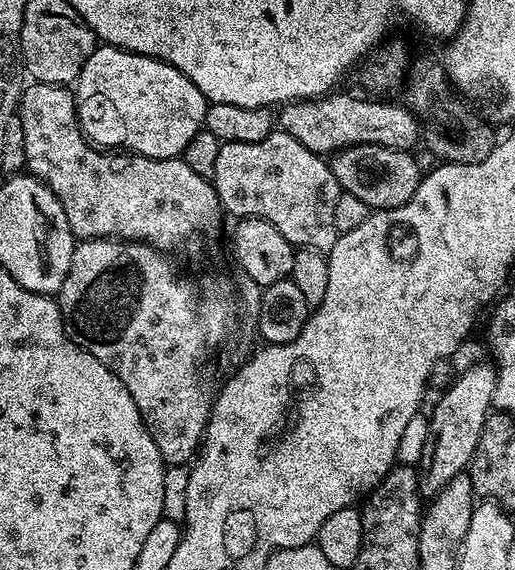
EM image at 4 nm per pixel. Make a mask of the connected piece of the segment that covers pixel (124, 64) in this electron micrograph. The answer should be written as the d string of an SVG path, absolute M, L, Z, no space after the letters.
M99 44L76 82L78 123L95 146L121 147L140 157L181 158L184 147L206 123L207 99L176 67L130 53L114 45Z

